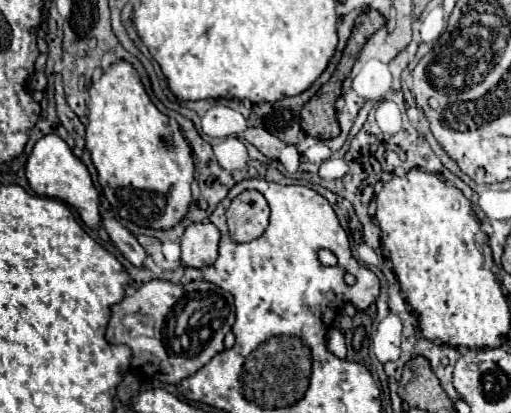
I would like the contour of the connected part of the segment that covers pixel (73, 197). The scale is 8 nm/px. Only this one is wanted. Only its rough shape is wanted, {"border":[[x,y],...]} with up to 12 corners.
{"border":[[55,133],[25,163],[29,187],[101,223],[87,167]]}

